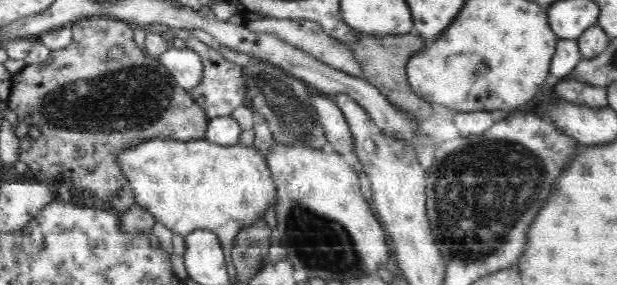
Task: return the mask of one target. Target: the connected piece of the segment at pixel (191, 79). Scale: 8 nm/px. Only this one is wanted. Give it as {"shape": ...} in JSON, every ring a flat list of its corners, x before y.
{"shape":[[169,48,160,55,159,60,170,72,171,77,186,90,191,90,201,83,203,61,193,50]]}

